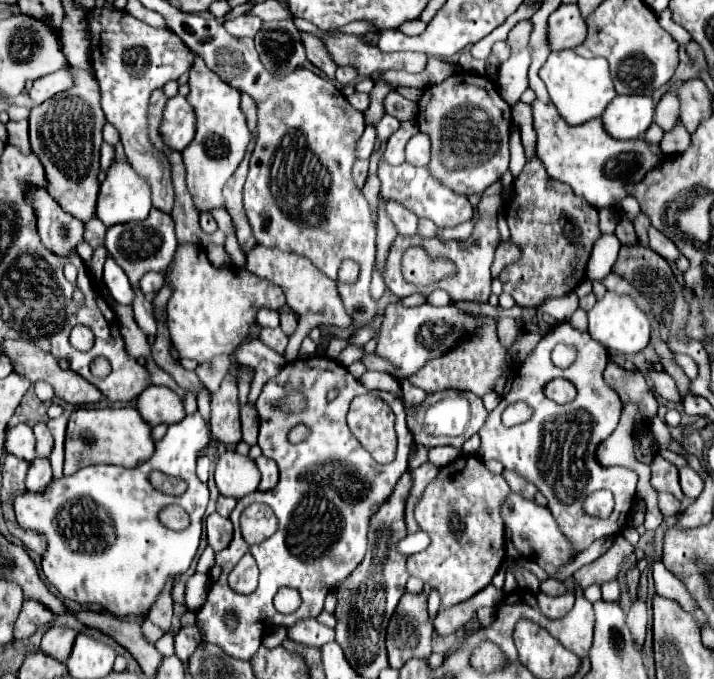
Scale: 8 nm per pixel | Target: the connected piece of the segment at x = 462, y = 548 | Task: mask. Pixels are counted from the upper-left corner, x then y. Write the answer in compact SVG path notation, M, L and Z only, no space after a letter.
M462 454L452 464L440 468L436 480L420 496L414 516L430 536L430 546L408 558L408 574L424 580L438 590L444 608L472 598L476 592L492 582L506 556L504 524L500 518L500 504L510 486L502 474L494 474L478 456Z

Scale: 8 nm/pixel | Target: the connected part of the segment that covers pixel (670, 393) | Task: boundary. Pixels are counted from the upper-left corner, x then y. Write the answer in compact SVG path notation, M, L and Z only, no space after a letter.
M650 370L650 378L652 378L652 386L654 390L664 398L664 400L670 400L670 402L680 402L680 394L678 394L678 388L676 388L676 382L664 374L664 372L658 372L658 370Z

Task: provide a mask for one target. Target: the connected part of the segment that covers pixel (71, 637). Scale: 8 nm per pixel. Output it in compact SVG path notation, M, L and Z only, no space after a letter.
M50 626L50 630L42 638L40 648L52 658L66 662L72 652L74 640L76 640L76 630L72 630L70 626Z

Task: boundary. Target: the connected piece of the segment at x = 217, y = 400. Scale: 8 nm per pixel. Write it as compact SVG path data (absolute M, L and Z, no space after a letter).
M226 376L216 394L212 394L212 412L210 428L218 442L238 444L240 434L240 406L238 406L238 388L234 378Z

